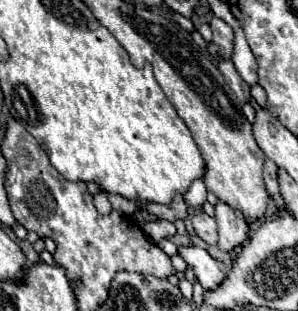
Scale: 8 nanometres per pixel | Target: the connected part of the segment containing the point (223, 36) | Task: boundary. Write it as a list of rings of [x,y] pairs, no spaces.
[[[212,17],[210,21],[212,27],[212,43],[218,47],[218,57],[220,59],[230,59],[232,49],[234,49],[234,33],[228,23],[224,23],[218,17]]]

